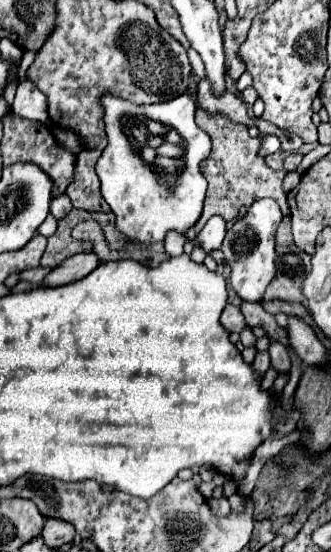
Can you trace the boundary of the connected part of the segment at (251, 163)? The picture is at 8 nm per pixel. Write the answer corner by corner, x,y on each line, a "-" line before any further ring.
191,72
187,92
197,104
197,114
195,114
197,126
211,136
213,148
211,148
211,156
203,162
203,176
209,182
207,198
205,198
205,210
203,210
203,216
199,218
199,224
195,224
185,236
189,240
193,240
213,214
219,214
225,220
233,220
239,214
241,206
247,208
247,206
251,206
253,200
259,200
259,198
277,200
283,216
289,216
290,208
287,206
287,198
283,192
283,178
285,178
287,170
269,168
265,164
265,158
259,154
259,148
261,148
261,142
265,140
265,134
259,134
259,138
251,138
245,124
231,122
225,114
209,114
207,110
203,110
203,106
197,100
197,82
199,82
199,78

